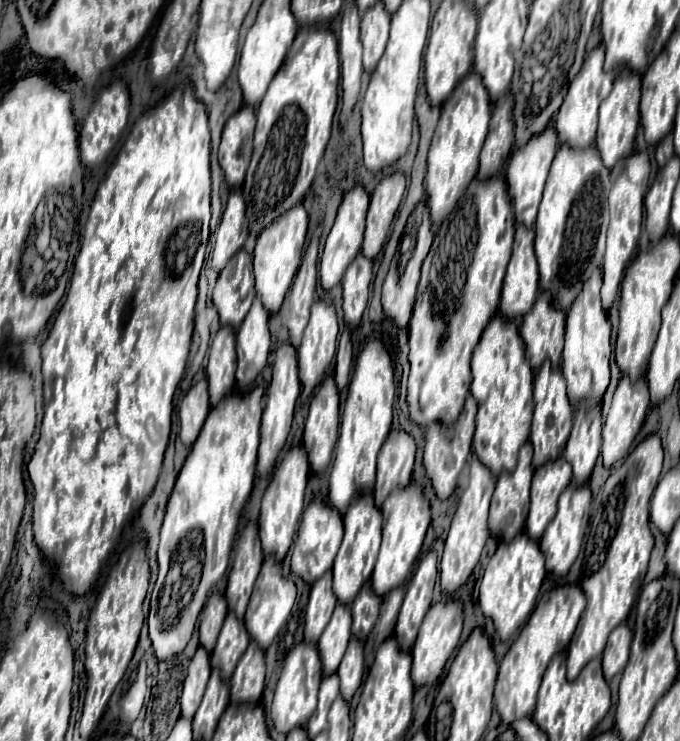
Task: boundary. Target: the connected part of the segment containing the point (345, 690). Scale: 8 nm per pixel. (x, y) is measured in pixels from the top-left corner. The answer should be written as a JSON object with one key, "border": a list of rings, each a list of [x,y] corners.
{"border":[[[355,636],[349,640],[347,652],[339,664],[339,680],[341,680],[341,696],[351,702],[355,690],[363,680],[363,644]]]}

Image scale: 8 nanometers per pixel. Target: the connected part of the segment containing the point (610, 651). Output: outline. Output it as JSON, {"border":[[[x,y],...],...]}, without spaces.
{"border":[[[619,624],[607,640],[605,652],[603,652],[603,672],[605,678],[611,680],[619,670],[625,668],[627,660],[629,660],[629,646],[631,646],[633,634],[627,628],[627,624]]]}

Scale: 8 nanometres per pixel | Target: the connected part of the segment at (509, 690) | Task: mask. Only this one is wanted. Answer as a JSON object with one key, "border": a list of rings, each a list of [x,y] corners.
{"border":[[[564,585],[549,592],[548,600],[540,599],[537,608],[533,610],[529,622],[523,626],[517,640],[511,644],[509,652],[499,664],[499,676],[495,686],[495,704],[503,720],[513,722],[533,712],[537,690],[541,686],[543,672],[553,658],[553,654],[561,652],[579,622],[579,616],[585,609],[585,595],[580,585]]]}

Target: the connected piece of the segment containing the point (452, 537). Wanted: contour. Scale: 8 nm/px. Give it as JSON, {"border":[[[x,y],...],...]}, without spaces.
{"border":[[[471,452],[469,460],[469,484],[463,490],[459,504],[457,504],[457,512],[451,520],[451,528],[445,540],[445,552],[441,558],[441,566],[439,566],[439,574],[441,574],[441,588],[443,592],[453,592],[459,586],[463,586],[467,582],[467,578],[471,576],[473,568],[479,562],[481,550],[485,546],[485,540],[489,536],[489,528],[487,528],[487,514],[489,514],[489,502],[491,502],[491,494],[495,488],[495,478],[489,472],[487,466],[483,466],[477,456]]]}

